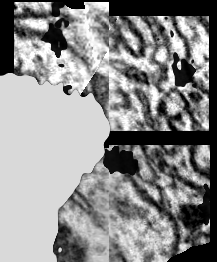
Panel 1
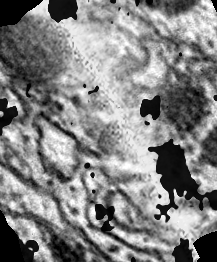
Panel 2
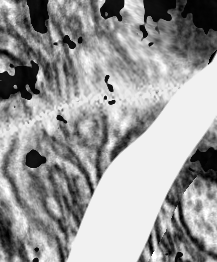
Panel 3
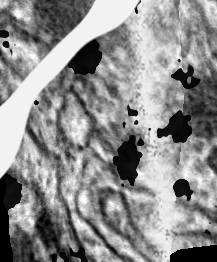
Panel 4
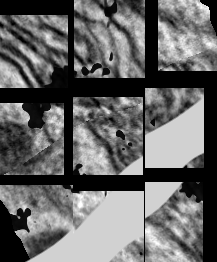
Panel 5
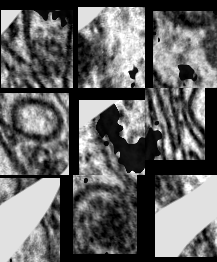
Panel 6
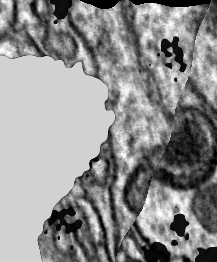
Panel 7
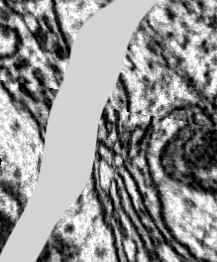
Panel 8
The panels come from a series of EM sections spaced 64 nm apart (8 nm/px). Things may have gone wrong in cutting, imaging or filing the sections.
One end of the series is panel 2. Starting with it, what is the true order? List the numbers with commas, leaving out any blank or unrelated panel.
2, 4, 5, 1, 3, 7, 8, 6

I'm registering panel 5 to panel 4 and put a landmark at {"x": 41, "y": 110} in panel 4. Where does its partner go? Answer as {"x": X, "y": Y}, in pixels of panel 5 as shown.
{"x": 187, "y": 92}

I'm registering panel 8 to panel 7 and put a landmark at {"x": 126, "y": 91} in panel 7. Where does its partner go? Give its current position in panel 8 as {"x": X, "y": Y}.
{"x": 140, "y": 54}

